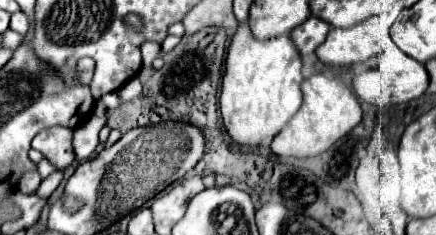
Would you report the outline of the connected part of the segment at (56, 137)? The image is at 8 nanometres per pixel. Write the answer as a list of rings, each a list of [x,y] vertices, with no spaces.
[[[54,126],[48,130],[42,130],[34,140],[32,148],[40,150],[56,168],[66,168],[74,162],[74,150],[72,150],[72,130],[64,126]]]

